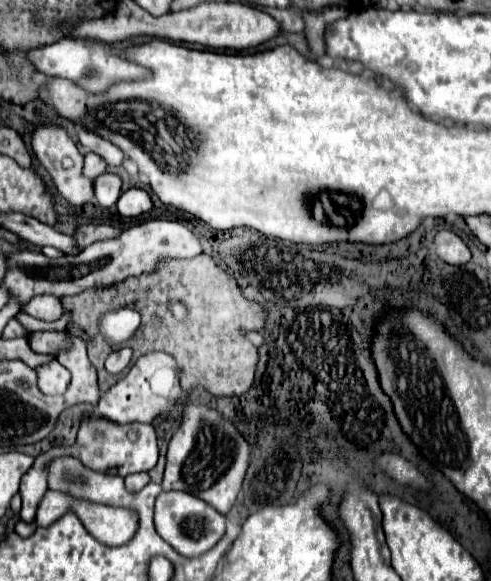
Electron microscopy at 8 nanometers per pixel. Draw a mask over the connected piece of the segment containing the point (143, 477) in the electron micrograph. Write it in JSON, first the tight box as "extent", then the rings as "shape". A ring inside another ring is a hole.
{"extent":[125,472,149,492],"shape":[[[139,472],[139,474],[127,474],[125,476],[125,488],[127,492],[139,492],[141,488],[145,488],[149,484],[149,474],[147,472]]]}

